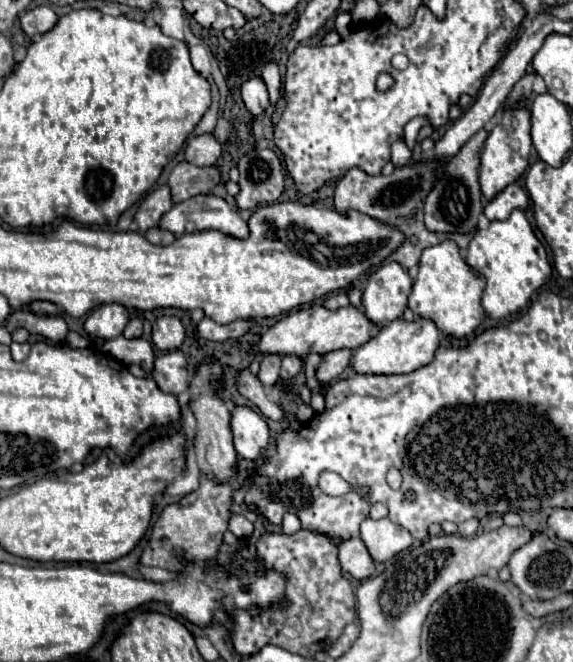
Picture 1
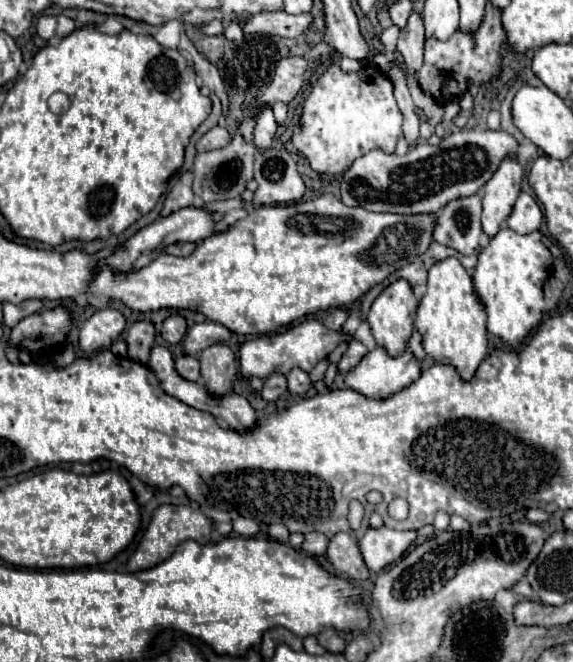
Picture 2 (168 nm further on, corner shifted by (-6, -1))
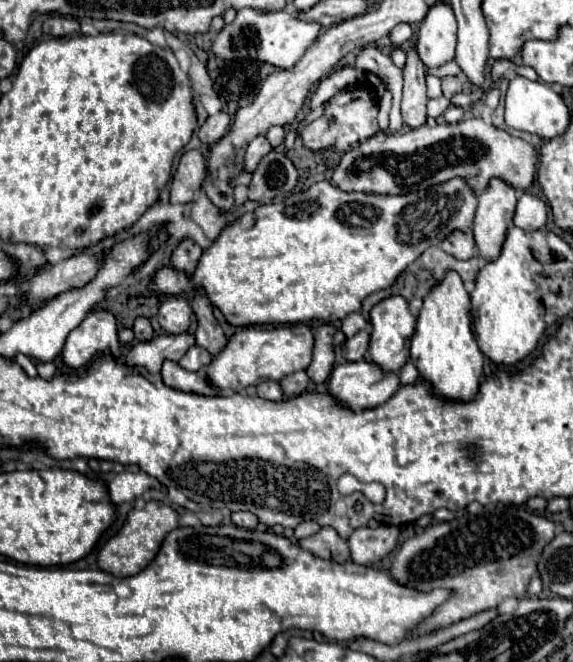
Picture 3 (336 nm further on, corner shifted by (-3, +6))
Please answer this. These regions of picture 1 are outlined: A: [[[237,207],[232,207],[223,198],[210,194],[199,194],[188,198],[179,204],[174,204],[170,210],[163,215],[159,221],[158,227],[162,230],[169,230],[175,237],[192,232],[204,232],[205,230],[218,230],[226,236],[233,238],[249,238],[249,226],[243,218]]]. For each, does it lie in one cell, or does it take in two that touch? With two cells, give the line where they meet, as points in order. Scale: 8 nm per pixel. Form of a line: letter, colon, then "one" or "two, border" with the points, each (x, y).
A: one

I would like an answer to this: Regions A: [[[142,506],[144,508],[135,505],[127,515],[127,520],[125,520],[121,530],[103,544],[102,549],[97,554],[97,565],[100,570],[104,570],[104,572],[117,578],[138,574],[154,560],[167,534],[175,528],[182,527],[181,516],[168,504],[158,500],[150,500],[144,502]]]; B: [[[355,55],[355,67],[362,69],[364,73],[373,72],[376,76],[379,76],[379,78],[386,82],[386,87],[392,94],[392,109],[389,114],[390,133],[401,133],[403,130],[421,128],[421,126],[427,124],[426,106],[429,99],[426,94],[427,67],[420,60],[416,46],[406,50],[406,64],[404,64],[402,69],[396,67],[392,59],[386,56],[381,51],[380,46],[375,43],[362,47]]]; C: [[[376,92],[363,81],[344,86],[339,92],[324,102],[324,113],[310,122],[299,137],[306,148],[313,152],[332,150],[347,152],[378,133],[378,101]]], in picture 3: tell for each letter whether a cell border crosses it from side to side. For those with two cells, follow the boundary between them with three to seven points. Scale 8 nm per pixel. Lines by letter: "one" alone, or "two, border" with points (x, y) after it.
A: one
B: two, border (402, 69), (400, 110), (401, 118), (406, 128)
C: one

